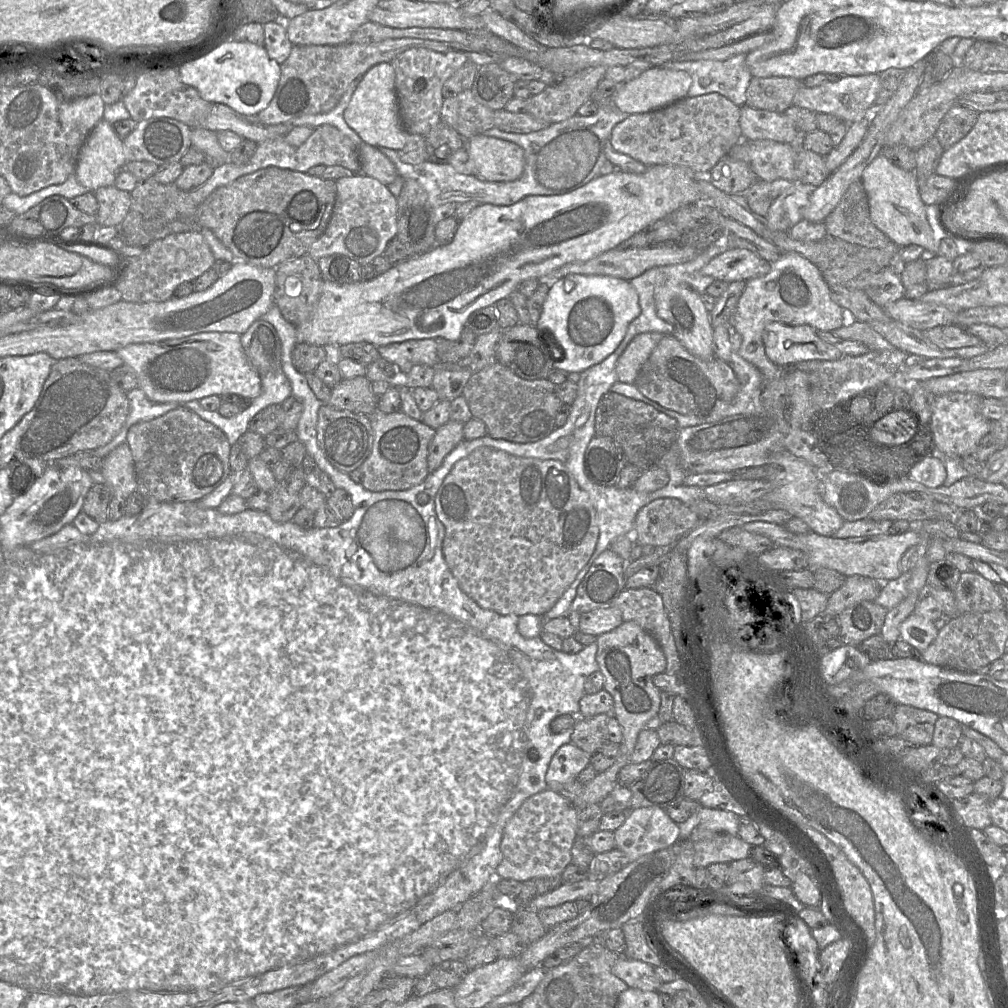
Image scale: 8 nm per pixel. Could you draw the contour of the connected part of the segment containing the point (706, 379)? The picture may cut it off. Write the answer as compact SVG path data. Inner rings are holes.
M665 335L641 367L634 385L646 398L682 415L707 417L720 403L732 400L739 391L739 382L728 363L713 357L702 360L692 355L674 336Z

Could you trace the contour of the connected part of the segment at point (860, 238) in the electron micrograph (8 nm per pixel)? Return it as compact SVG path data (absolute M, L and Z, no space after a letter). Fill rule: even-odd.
M862 181L850 184L823 222L828 236L852 244L880 249L892 243L870 218L868 198Z

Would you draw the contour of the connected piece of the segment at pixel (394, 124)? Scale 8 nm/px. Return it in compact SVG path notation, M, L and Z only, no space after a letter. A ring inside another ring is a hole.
M391 63L376 64L360 78L343 116L364 143L397 151L405 146L409 133L404 129L399 115L395 71Z

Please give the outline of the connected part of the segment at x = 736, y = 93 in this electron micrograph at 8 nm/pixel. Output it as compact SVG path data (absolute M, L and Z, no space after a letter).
M744 54L722 61L671 61L663 66L690 75L692 83L686 97L718 93L738 107L746 104L746 90L753 76Z

